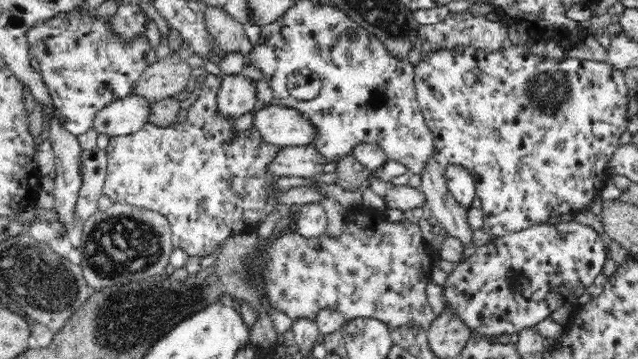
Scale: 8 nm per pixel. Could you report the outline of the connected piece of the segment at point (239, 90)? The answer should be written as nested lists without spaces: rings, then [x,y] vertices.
[[[242,73],[220,77],[220,90],[217,107],[223,117],[237,119],[251,113],[256,103],[257,82],[246,78]]]

